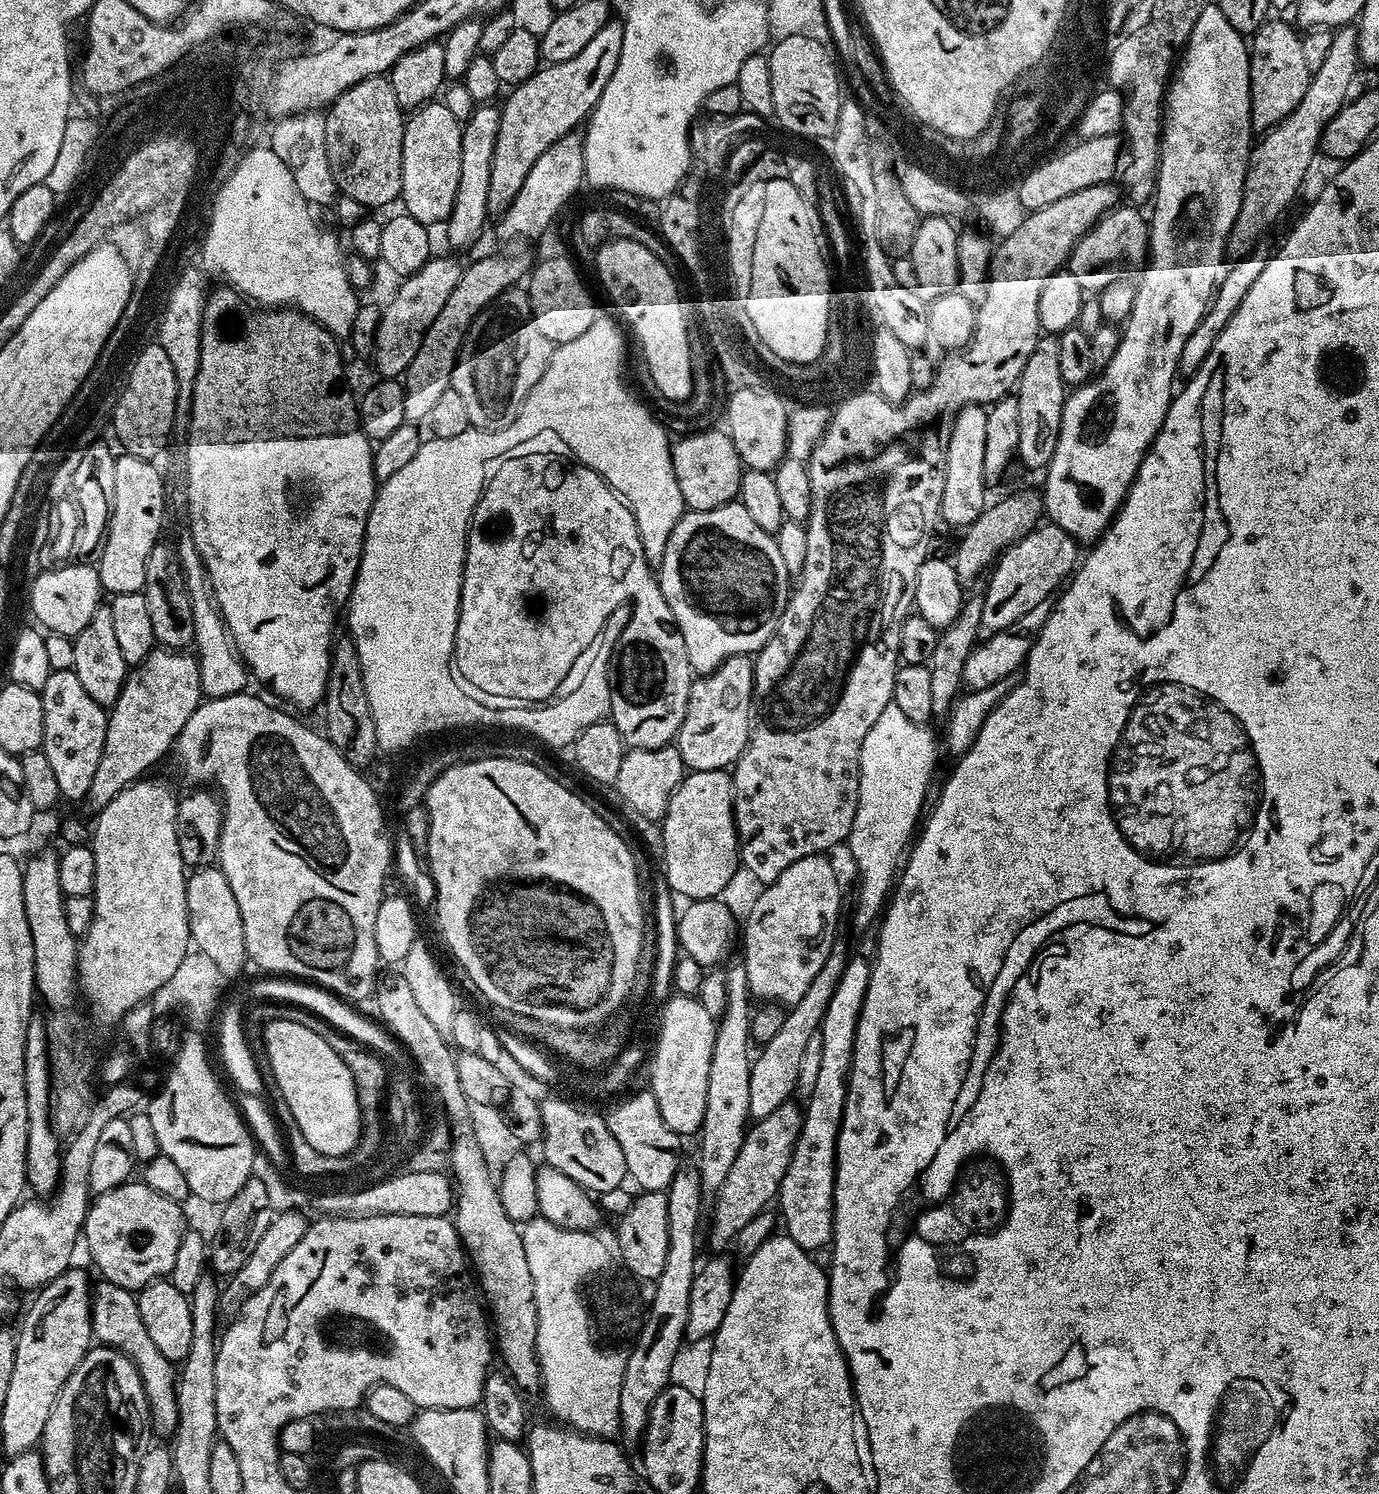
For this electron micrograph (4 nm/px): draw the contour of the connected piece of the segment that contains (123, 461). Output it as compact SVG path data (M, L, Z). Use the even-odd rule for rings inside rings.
M127 454L117 455L114 466L112 510L108 530L99 549L100 587L105 593L139 592L146 578L146 558L161 539L160 527L166 518L166 486L152 460Z

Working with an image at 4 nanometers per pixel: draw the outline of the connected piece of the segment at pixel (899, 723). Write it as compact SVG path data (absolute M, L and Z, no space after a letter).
M891 703L886 706L886 710L882 710L882 714L878 714L878 722L874 722L874 726L870 726L870 734L866 734L866 738L862 742L862 750L860 751L860 793L858 794L858 806L854 814L852 828L848 831L846 837L846 849L848 848L849 854L852 855L852 860L856 863L856 872L860 875L860 889L856 892L856 909L852 912L852 924L856 928L870 927L872 922L874 924L881 915L882 909L886 904L886 899L894 887L894 877L897 875L898 869L901 867L902 861L905 859L906 853L913 843L914 833L921 823L922 812L920 816L920 810L924 806L924 798L928 794L928 783L932 780L932 772L938 758L938 748L935 744L936 736L931 732L930 728L927 725L915 724L909 718L906 718L905 714L902 714L902 711L899 710L896 704Z

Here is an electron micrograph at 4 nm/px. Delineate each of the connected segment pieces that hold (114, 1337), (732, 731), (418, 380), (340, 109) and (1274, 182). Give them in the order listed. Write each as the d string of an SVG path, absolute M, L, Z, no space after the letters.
M101 1279L91 1289L91 1314L92 1314L92 1334L93 1337L101 1345L109 1348L116 1348L119 1352L124 1352L132 1359L138 1374L142 1378L142 1386L144 1393L148 1399L148 1414L150 1417L150 1428L154 1433L160 1436L171 1437L178 1426L178 1418L180 1411L178 1410L178 1398L176 1397L176 1377L177 1369L174 1367L173 1361L166 1358L166 1354L162 1354L162 1350L158 1350L158 1346L154 1346L154 1341L150 1338L150 1334L146 1334L146 1322L142 1322L142 1314L138 1310L138 1296L135 1291L130 1289L122 1289L120 1286L112 1285L110 1281Z
M731 656L717 668L697 675L690 686L690 698L674 746L682 754L685 769L693 772L718 770L735 765L752 737L754 723L754 660L752 656Z
M512 252L509 256L484 256L461 271L458 286L454 286L450 298L446 298L446 306L438 310L438 318L430 322L430 330L426 330L426 338L422 338L418 354L414 354L414 362L410 362L409 368L403 372L405 421L427 421L430 410L434 410L434 405L442 399L442 394L446 394L446 390L452 386L452 371L464 344L464 334L476 315L487 304L495 302L508 288L517 287L529 275L533 264L534 260L530 257Z
M371 76L362 82L358 82L354 86L350 86L350 90L346 90L332 103L327 109L325 120L325 146L326 158L329 162L329 170L333 174L333 180L336 183L337 189L343 195L354 198L354 202L363 204L365 209L372 210L372 208L380 208L383 204L388 204L391 200L394 202L400 200L400 187L402 186L402 138L404 137L404 125L406 123L405 109L400 107L398 98L394 98L394 90L392 89L391 79L384 76Z
M1344 25L1337 29L1333 35L1326 59L1322 66L1313 73L1312 80L1307 86L1306 92L1302 96L1302 102L1298 104L1283 119L1283 122L1273 125L1267 129L1249 151L1247 173L1244 176L1242 203L1239 206L1238 216L1231 228L1231 234L1228 236L1229 253L1233 257L1245 255L1265 232L1268 227L1286 208L1295 196L1298 188L1301 186L1313 160L1318 154L1320 136L1324 128L1329 124L1334 114L1341 109L1344 103L1347 103L1351 90L1350 86L1356 72L1356 64L1359 63L1357 55L1357 34L1353 25Z

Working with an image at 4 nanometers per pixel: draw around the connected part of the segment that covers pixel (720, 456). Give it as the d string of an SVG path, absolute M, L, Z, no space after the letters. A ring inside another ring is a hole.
M727 431L720 432L696 432L693 436L684 436L680 441L671 445L672 465L674 466L674 478L678 478L678 490L682 490L685 509L701 512L702 510L714 510L723 504L731 504L740 494L740 477L742 465L738 450L734 450L734 442Z

